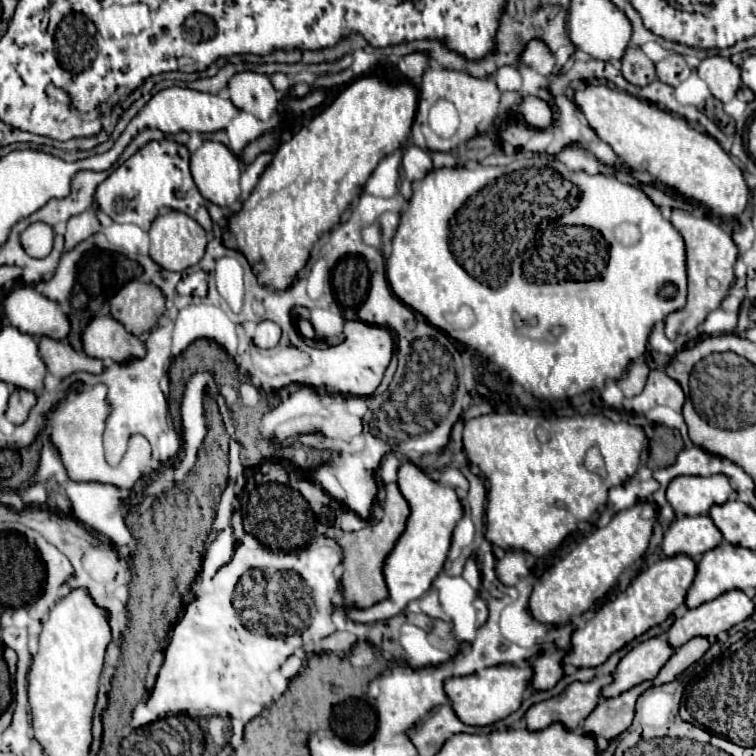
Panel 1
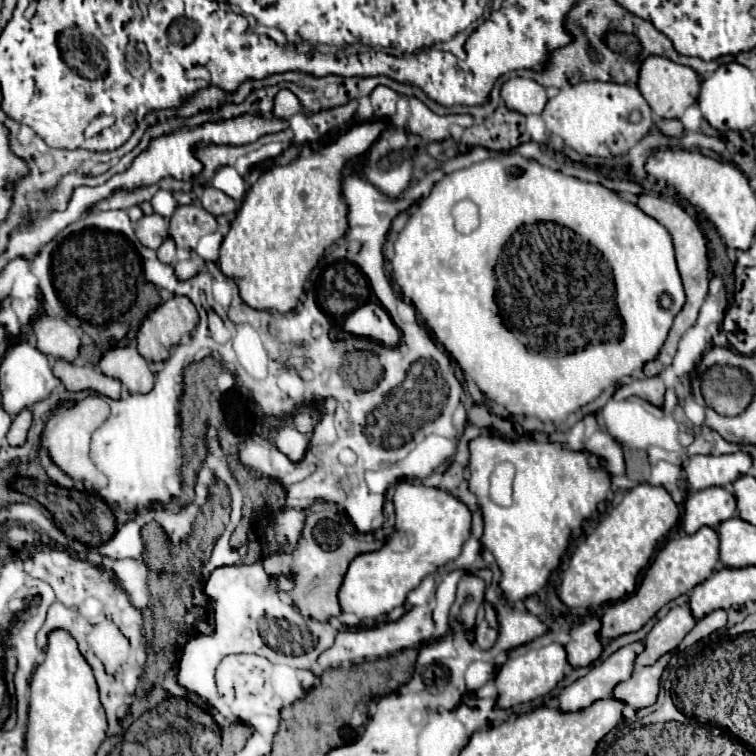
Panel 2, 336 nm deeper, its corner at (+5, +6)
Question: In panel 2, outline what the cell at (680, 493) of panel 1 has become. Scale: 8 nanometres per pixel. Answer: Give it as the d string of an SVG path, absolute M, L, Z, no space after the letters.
M744 452L726 454L726 456L692 456L684 464L688 486L696 492L706 488L730 488L734 480L744 476L752 460Z

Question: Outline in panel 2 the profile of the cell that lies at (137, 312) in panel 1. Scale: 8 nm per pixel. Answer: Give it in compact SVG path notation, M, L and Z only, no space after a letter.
M170 298L156 306L138 328L138 352L150 362L162 362L168 358L170 348L180 342L184 334L190 334L198 322L196 308L182 306L176 298Z

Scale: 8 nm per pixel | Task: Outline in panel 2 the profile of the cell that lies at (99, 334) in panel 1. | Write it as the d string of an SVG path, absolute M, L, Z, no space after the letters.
M122 346L104 352L98 368L106 372L106 376L118 378L128 392L150 392L154 386L152 364L142 358L134 346Z

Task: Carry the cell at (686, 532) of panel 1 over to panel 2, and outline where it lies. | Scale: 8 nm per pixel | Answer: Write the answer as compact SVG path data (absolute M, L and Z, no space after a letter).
M706 488L706 492L694 492L684 502L682 530L694 534L702 526L716 528L724 520L736 516L734 494L724 488Z

